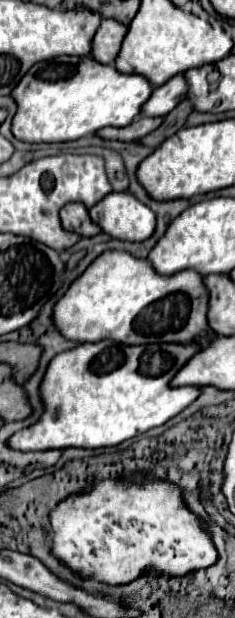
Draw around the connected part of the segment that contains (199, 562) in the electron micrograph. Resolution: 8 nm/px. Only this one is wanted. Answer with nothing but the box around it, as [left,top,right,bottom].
[50,477,218,583]

